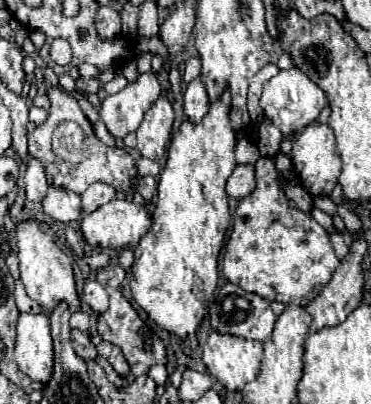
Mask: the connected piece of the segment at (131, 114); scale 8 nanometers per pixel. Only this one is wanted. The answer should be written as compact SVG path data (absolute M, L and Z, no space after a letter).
M153 71L149 73L141 73L137 77L137 81L129 83L123 91L115 93L115 95L107 95L101 103L101 109L99 109L99 115L103 119L103 123L107 125L107 131L113 135L113 137L119 137L123 139L127 133L133 133L139 123L143 121L143 115L145 111L151 107L151 103L161 95L161 85L157 81L157 75Z

